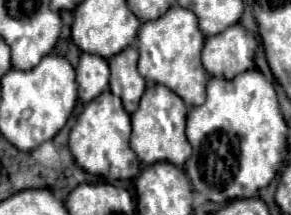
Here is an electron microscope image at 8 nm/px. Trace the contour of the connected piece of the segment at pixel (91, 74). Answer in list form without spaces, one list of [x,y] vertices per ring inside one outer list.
[[[81,54],[77,66],[79,98],[89,102],[109,88],[109,66],[105,58],[93,54]]]

